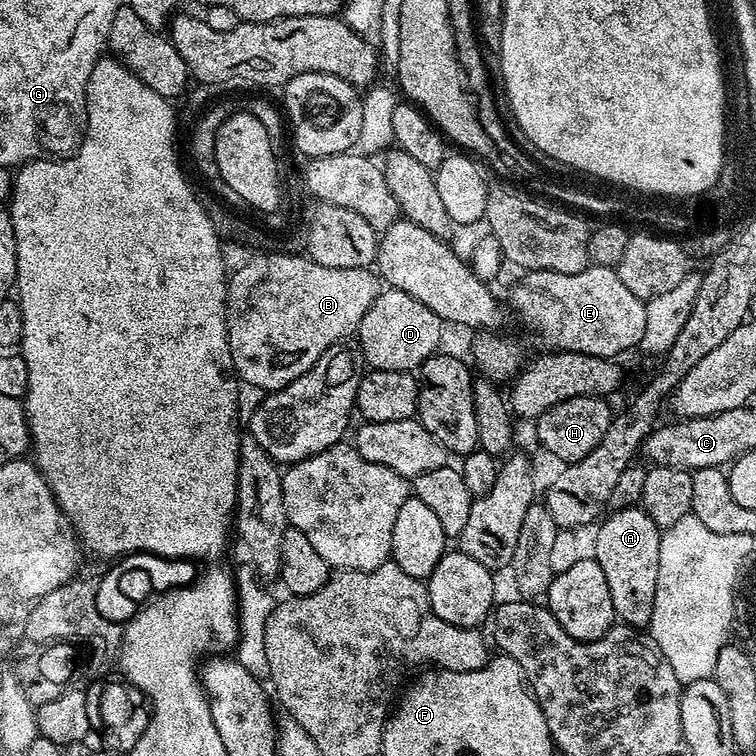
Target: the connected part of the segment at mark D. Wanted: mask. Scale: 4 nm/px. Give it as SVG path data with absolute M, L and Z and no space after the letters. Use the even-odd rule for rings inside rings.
M385 287L378 294L378 298L374 298L370 310L366 310L366 314L362 318L358 329L358 337L360 336L358 351L363 363L369 369L415 373L420 364L426 362L426 358L433 356L439 349L436 347L440 344L440 328L442 329L442 321L436 317L434 310L422 306L422 302L418 302L418 298L410 298L410 294L397 288Z

